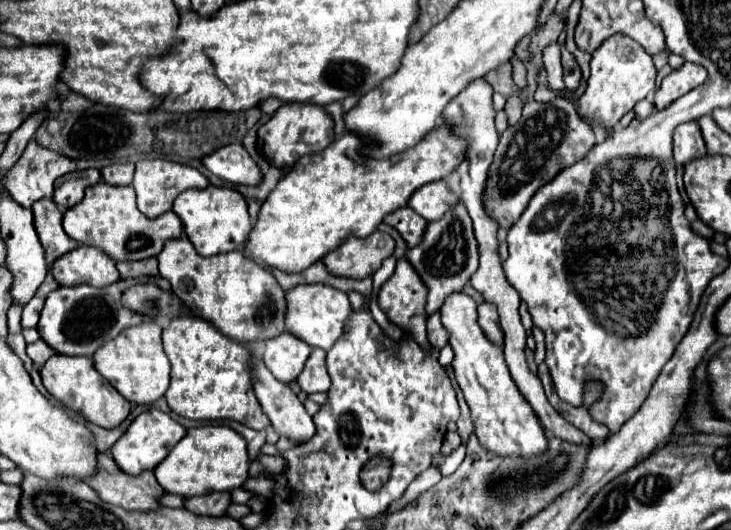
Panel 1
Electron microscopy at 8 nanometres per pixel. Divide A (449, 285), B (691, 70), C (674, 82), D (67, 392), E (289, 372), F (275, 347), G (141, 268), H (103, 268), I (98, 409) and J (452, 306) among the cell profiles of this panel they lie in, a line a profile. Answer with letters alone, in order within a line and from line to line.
A
B C
D I
E F
G
H
J

